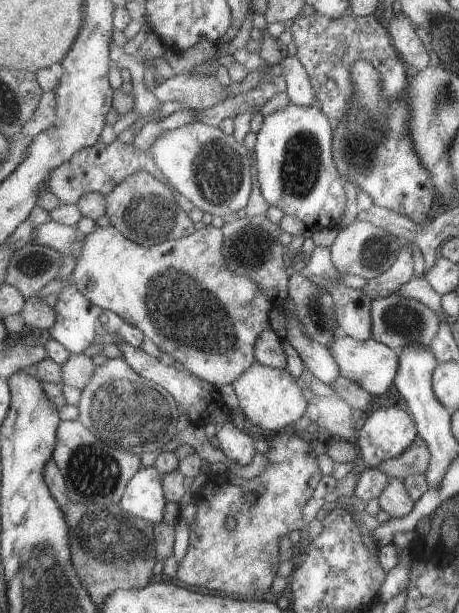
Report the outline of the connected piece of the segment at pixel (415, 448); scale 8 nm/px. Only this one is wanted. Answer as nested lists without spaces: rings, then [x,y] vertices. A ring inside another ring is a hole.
[[[417,435],[401,454],[389,460],[382,460],[373,468],[386,477],[403,479],[409,475],[425,474],[429,461],[430,454],[425,441]]]

